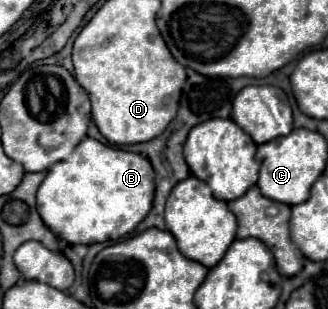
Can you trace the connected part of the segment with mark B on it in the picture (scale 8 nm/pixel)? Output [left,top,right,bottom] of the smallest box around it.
[37,137,155,243]

